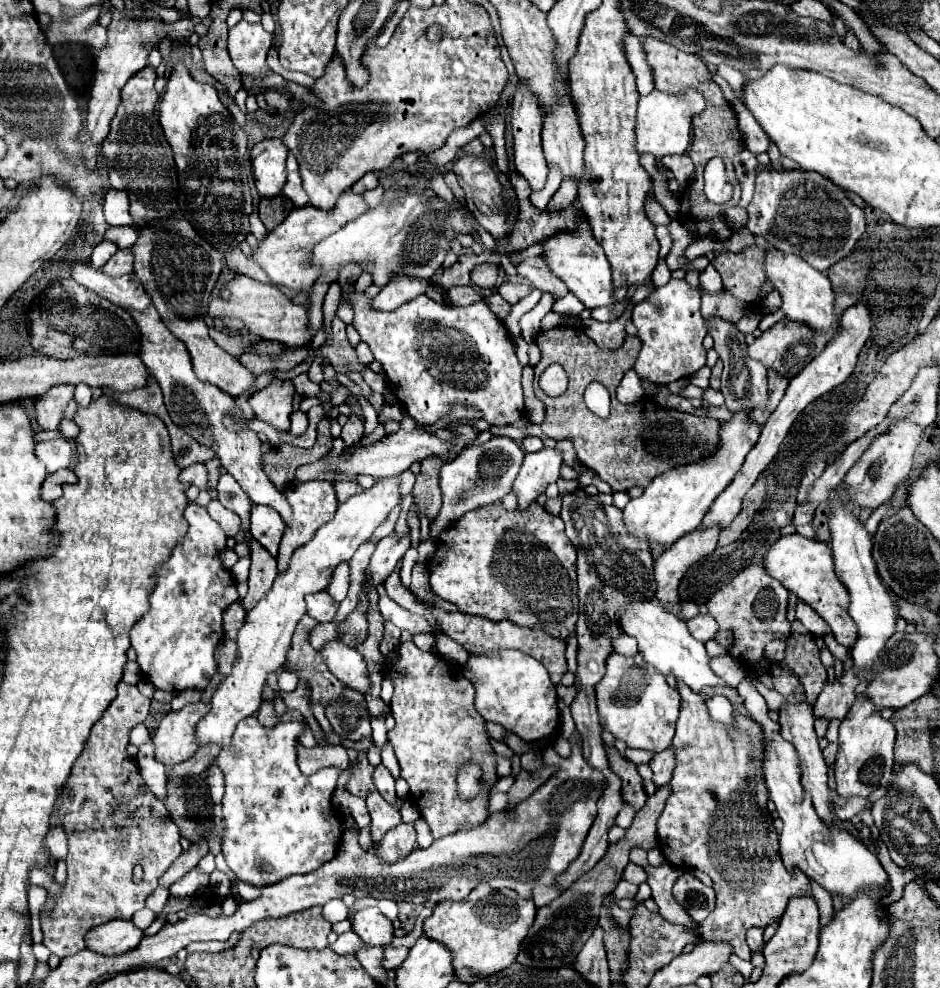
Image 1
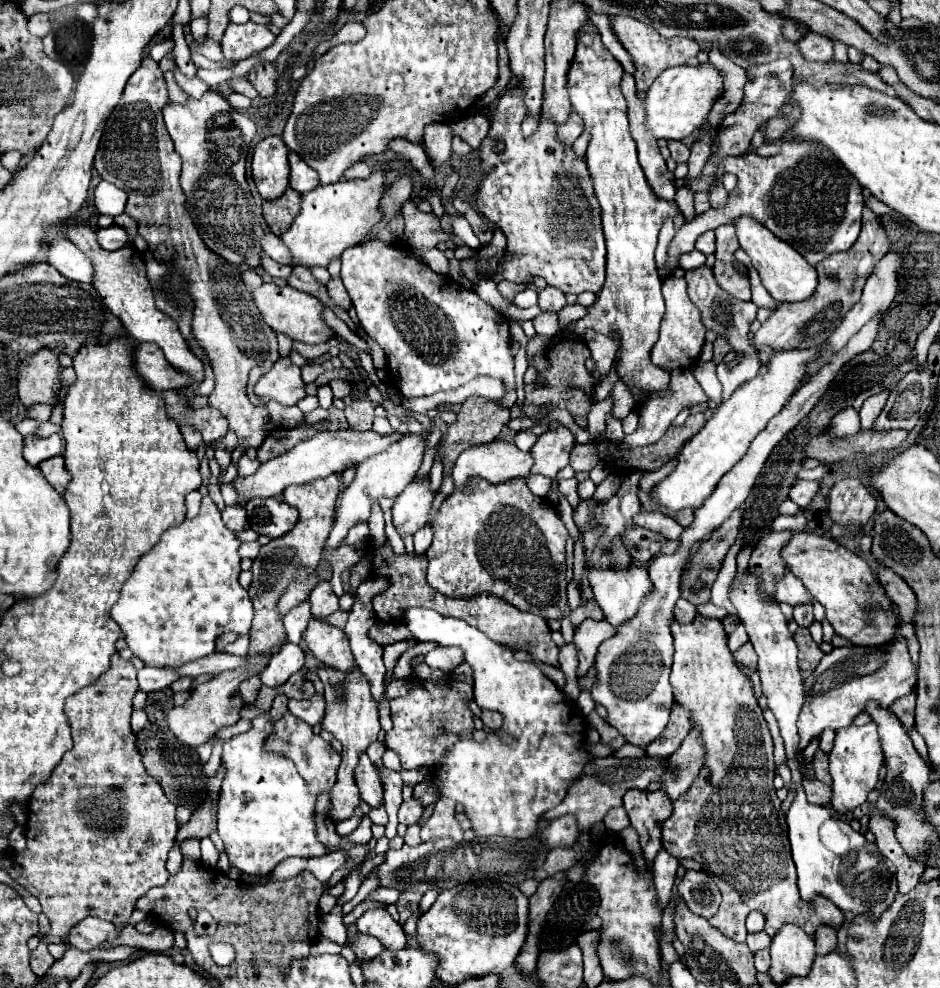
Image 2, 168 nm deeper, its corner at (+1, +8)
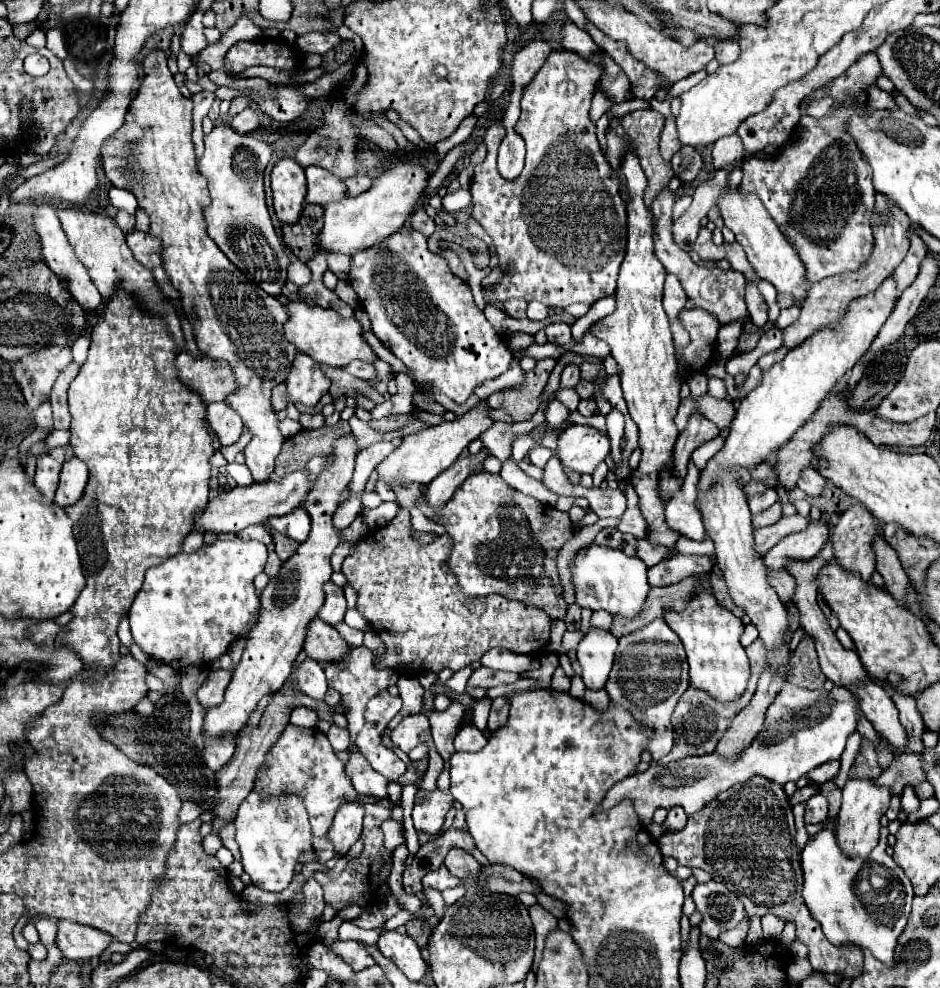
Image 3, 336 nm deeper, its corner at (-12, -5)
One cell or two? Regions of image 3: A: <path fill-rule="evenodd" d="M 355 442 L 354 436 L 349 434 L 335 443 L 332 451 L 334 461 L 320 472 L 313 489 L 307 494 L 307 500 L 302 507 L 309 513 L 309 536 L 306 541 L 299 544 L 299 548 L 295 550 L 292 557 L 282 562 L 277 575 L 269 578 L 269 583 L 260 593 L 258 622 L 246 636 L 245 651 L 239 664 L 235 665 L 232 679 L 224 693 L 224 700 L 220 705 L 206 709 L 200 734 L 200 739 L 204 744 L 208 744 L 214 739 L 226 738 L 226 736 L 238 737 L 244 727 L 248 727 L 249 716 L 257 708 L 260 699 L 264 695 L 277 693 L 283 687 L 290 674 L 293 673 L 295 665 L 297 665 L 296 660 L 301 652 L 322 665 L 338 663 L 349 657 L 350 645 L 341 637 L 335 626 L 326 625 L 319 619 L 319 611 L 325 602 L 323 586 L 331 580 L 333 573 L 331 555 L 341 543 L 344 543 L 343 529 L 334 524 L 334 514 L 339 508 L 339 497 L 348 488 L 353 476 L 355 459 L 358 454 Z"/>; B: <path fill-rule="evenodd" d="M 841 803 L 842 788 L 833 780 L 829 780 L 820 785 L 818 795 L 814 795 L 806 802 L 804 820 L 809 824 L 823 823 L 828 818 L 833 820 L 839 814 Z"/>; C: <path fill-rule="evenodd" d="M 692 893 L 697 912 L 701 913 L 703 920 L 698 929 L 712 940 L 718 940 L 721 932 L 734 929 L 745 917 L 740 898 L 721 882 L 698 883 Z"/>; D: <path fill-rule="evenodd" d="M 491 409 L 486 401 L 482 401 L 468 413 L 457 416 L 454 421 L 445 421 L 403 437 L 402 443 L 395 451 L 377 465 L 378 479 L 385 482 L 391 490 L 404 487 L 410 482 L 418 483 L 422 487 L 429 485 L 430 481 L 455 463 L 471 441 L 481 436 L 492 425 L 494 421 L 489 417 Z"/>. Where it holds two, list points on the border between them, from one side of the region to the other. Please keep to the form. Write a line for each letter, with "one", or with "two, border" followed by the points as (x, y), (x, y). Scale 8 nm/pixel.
A: two, border (318, 616), (306, 629), (302, 651)
B: two, border (820, 791), (828, 804), (828, 817)
C: one
D: one

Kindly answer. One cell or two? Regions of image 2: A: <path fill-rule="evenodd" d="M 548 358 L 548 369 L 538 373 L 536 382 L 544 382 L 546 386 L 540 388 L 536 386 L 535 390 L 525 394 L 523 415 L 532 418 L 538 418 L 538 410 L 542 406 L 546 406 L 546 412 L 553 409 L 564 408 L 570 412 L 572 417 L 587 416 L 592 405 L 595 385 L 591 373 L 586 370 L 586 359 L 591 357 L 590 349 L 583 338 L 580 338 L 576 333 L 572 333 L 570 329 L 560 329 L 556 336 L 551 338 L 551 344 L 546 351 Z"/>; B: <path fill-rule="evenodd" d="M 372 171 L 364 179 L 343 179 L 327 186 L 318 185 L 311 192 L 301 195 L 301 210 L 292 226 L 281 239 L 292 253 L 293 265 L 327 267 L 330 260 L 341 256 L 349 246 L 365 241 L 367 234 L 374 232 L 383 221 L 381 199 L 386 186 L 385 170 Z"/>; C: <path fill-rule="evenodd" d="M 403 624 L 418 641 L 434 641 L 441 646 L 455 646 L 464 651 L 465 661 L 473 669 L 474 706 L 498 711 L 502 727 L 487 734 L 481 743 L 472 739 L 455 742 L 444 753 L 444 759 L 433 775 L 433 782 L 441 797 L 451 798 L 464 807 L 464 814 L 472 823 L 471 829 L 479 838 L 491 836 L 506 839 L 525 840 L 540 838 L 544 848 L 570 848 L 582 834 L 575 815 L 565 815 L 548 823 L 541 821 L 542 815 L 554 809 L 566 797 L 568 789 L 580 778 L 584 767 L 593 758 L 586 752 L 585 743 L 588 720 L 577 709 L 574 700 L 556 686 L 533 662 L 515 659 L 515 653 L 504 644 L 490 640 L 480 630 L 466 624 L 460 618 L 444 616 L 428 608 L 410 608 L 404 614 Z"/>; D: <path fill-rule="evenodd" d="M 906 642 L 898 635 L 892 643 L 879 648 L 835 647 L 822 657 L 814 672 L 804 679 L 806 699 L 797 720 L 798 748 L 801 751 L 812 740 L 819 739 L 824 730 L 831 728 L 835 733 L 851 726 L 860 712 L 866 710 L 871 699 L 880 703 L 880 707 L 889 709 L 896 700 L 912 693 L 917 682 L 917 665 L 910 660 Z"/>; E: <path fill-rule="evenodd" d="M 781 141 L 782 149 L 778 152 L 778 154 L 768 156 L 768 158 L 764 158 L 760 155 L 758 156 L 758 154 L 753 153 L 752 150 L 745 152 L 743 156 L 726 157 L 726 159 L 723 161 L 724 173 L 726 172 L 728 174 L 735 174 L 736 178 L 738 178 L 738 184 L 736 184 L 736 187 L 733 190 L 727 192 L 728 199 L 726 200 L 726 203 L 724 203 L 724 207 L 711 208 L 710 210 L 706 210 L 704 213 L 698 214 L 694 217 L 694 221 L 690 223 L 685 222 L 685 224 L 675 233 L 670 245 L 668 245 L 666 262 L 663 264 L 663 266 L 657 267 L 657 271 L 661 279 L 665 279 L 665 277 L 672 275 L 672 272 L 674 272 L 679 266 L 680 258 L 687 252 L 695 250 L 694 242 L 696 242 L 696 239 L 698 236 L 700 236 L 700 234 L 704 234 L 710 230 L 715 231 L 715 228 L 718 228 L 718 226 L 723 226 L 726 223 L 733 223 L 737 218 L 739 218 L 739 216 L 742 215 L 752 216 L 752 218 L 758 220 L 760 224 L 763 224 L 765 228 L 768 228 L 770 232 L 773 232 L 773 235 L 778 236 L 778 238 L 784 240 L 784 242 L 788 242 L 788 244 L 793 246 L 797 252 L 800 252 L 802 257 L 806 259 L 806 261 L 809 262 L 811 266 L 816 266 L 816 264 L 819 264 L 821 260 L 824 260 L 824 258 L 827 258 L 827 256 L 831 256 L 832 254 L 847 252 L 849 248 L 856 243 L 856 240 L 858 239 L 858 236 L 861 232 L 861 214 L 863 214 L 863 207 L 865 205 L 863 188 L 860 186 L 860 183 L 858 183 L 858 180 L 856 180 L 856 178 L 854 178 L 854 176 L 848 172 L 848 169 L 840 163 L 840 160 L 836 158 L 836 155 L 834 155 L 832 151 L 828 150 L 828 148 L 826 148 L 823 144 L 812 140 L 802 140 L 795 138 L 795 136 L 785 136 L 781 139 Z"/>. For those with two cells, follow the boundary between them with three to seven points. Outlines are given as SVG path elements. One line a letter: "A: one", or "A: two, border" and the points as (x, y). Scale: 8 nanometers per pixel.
A: one
B: one
C: one
D: one
E: one

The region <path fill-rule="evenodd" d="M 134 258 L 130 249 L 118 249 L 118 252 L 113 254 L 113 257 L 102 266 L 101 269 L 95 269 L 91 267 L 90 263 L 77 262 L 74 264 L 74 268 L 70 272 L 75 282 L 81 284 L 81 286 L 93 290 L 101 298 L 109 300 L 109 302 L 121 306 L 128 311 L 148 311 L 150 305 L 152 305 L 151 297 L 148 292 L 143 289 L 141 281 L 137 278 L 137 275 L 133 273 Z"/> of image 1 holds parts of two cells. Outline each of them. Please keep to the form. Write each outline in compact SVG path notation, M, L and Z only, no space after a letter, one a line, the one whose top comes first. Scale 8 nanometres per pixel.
M118 249L118 252L115 252L113 257L102 266L100 272L110 278L116 278L133 273L133 268L134 258L130 249Z
M77 262L69 276L101 298L128 311L148 311L152 305L151 297L134 273L110 278L102 274L100 269L91 267L90 263Z

